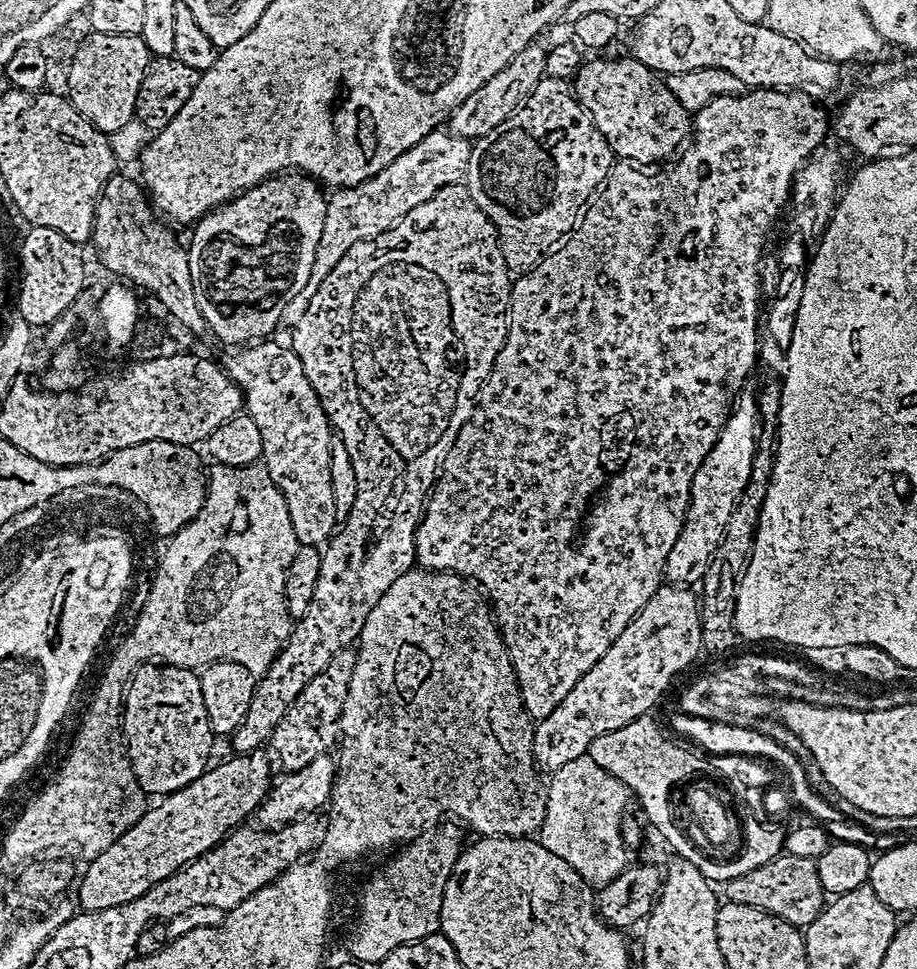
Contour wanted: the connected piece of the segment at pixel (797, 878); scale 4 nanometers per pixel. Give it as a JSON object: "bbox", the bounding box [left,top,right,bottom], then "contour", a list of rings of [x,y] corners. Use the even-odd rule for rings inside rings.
{"bbox":[722,854,826,930],"contour":[[[779,854],[757,869],[730,878],[722,884],[722,896],[729,904],[754,906],[754,910],[768,912],[801,930],[812,924],[814,918],[818,918],[826,903],[826,893],[818,878],[815,859],[787,854]]]}

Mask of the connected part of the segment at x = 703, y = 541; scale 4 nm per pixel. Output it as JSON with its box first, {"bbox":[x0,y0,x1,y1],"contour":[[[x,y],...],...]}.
{"bbox":[663,391,762,586],"contour":[[[741,391],[736,397],[718,442],[714,442],[702,466],[698,466],[698,474],[694,474],[688,513],[684,515],[682,530],[666,558],[663,579],[669,585],[696,586],[703,581],[706,570],[726,534],[730,514],[734,514],[734,506],[738,498],[742,498],[742,490],[746,490],[750,482],[750,470],[754,466],[754,454],[760,439],[762,421],[757,393],[748,391]]]}

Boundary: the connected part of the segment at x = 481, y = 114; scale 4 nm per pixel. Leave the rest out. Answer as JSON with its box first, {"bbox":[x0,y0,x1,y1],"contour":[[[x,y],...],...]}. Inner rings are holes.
{"bbox":[446,42,545,142],"contour":[[[536,42],[526,45],[507,66],[498,70],[498,74],[482,82],[482,86],[478,86],[478,90],[474,90],[468,98],[462,98],[462,102],[446,117],[447,131],[458,138],[475,142],[479,136],[494,130],[494,126],[502,126],[502,122],[510,118],[510,114],[523,104],[524,99],[534,90],[534,86],[538,86],[538,82],[545,77],[545,49],[539,48],[538,45]]]}

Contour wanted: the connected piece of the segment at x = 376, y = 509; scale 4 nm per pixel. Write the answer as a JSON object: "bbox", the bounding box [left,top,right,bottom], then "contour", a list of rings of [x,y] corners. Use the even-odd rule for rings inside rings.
{"bbox":[230,182,510,753],"contour":[[[460,182],[442,186],[432,197],[426,198],[420,205],[414,206],[408,213],[401,216],[392,228],[388,228],[371,240],[358,241],[356,245],[350,246],[345,256],[334,266],[334,270],[330,270],[330,274],[326,274],[324,281],[316,288],[316,293],[306,306],[306,314],[302,314],[300,321],[291,329],[292,353],[302,364],[302,370],[310,386],[314,386],[314,394],[318,394],[333,433],[346,446],[346,454],[350,454],[350,462],[354,466],[354,478],[358,478],[358,498],[354,498],[354,506],[350,514],[339,525],[335,535],[327,541],[328,549],[326,547],[323,549],[322,570],[318,570],[318,586],[314,586],[314,598],[306,614],[295,621],[292,633],[289,634],[280,653],[276,655],[272,665],[264,671],[263,676],[259,677],[254,690],[254,698],[250,698],[250,710],[246,710],[246,718],[242,718],[242,722],[231,734],[230,743],[232,743],[233,753],[255,752],[263,749],[271,741],[274,726],[282,722],[282,714],[290,710],[294,698],[302,694],[306,682],[310,682],[314,674],[322,671],[326,662],[330,662],[330,658],[338,654],[338,650],[355,645],[359,641],[362,626],[366,626],[366,618],[370,618],[370,610],[378,606],[378,598],[382,598],[382,594],[386,594],[386,590],[394,586],[394,582],[403,572],[409,571],[416,564],[416,527],[420,525],[420,517],[424,515],[428,494],[436,483],[444,456],[452,449],[458,430],[462,430],[462,426],[472,416],[473,408],[477,407],[480,387],[484,385],[484,379],[490,374],[492,363],[496,360],[508,333],[510,273],[499,254],[500,245],[496,238],[496,228],[468,196],[467,187]]]}

